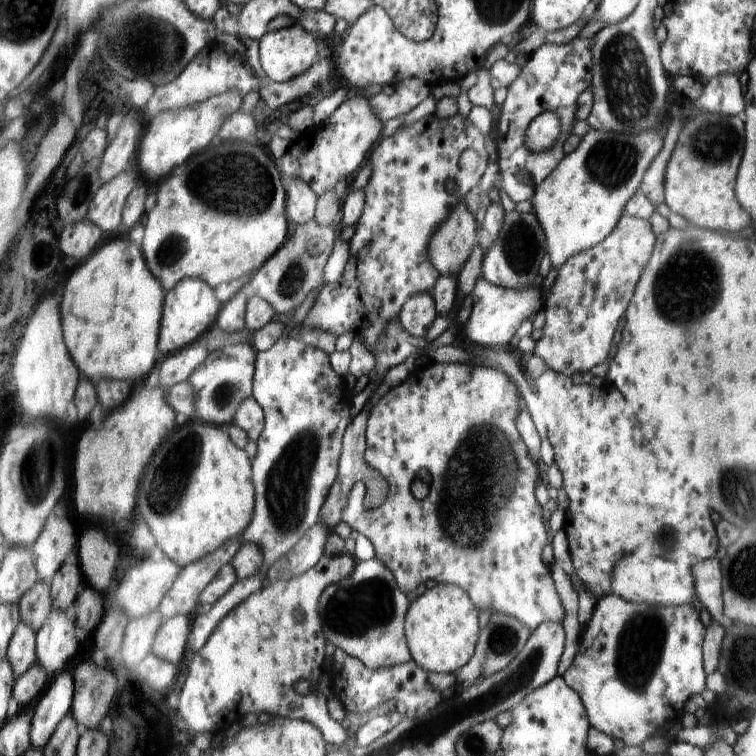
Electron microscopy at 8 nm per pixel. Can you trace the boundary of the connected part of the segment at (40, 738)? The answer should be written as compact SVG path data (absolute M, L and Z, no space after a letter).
M69 670L53 677L47 694L46 698L42 696L42 700L36 708L38 718L34 718L32 726L33 745L40 750L44 750L48 746L48 742L56 734L56 728L71 713L76 696L74 673Z

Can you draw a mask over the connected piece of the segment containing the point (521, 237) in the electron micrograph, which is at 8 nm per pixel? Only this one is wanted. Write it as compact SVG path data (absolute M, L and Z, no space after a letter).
M514 209L512 212L504 213L502 230L492 248L483 254L480 276L487 279L494 286L508 288L508 290L526 290L534 288L539 279L538 269L540 262L547 253L547 240L538 218L534 211L520 214Z

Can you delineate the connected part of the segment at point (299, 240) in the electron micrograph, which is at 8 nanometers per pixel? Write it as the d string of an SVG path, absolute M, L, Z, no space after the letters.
M312 220L304 226L294 226L294 234L290 240L286 242L284 250L280 250L280 254L276 254L258 273L250 276L244 287L250 295L258 296L271 304L275 312L296 310L310 292L320 291L325 285L324 266L336 244L336 230L333 225L324 226Z

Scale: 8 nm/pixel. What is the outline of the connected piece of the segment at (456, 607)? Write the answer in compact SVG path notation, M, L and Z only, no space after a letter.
M437 583L412 602L406 616L407 646L412 661L427 672L457 673L472 658L478 638L478 610L456 584Z

